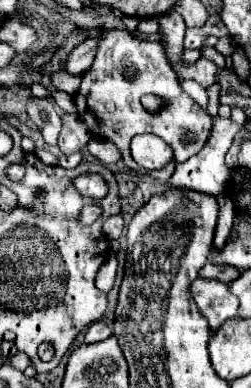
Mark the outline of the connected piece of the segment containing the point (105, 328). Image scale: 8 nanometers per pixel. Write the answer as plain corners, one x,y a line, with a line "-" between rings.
95,322
95,324
89,326
89,330
87,330
87,334
85,334
85,342
87,342
87,344
91,344
91,342
101,342
101,340
109,338
111,334
113,334
113,328
111,328
109,324
105,324
105,322

